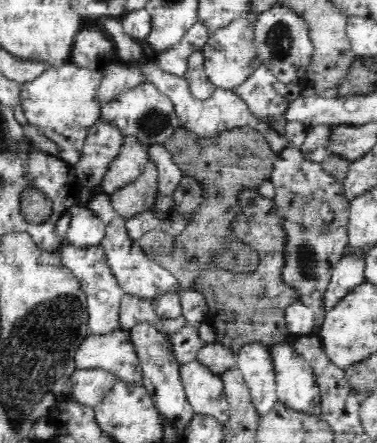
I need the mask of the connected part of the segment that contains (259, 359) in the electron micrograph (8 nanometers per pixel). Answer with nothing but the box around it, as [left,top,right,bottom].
[235,343,278,416]

